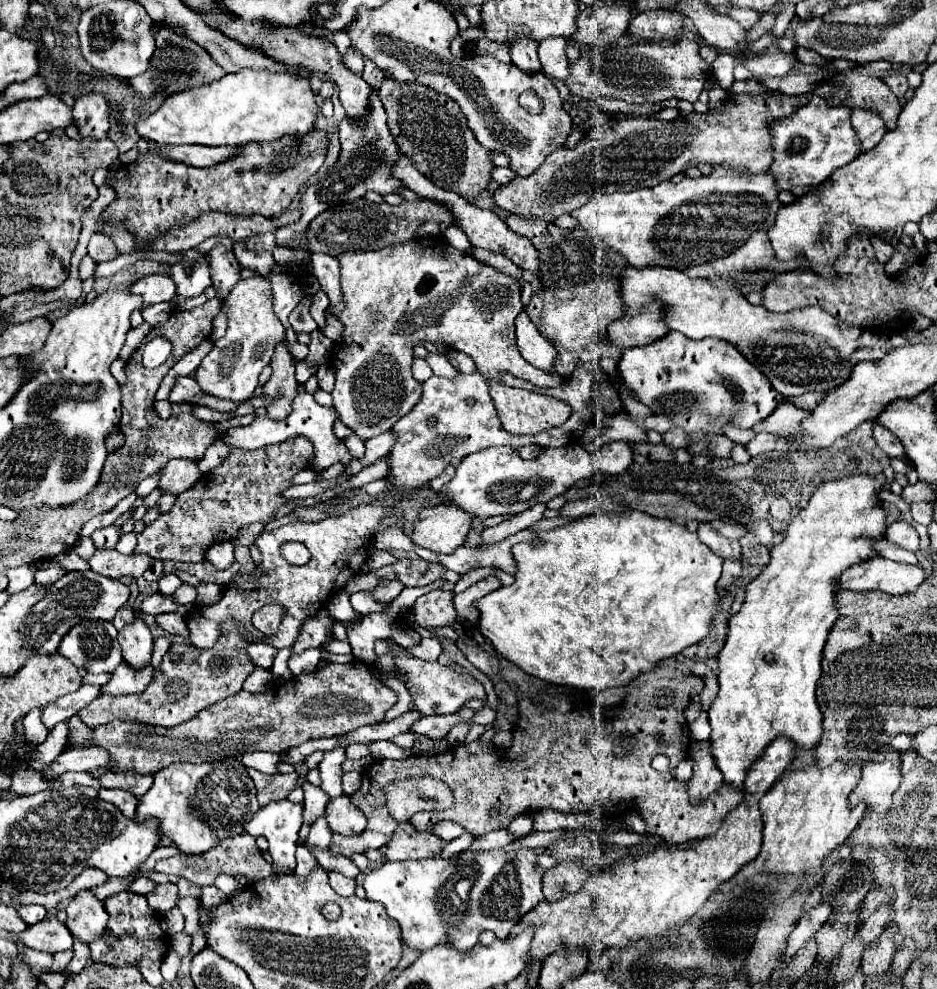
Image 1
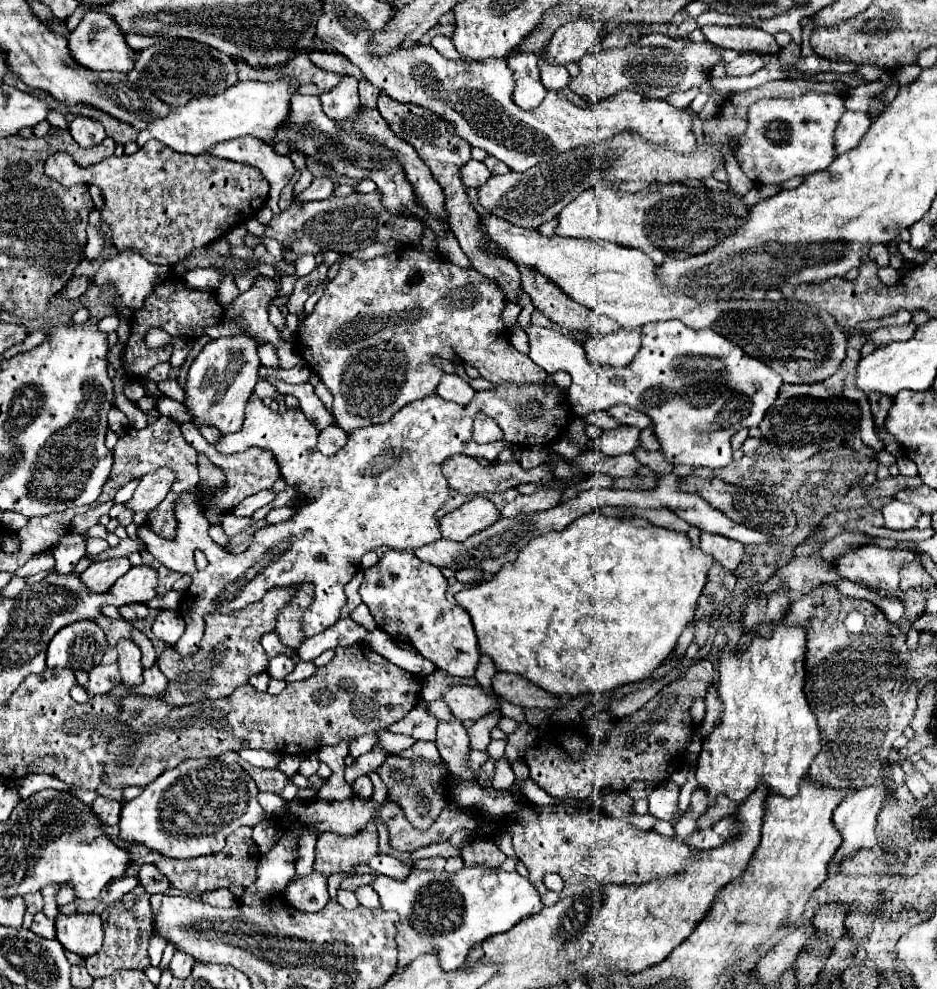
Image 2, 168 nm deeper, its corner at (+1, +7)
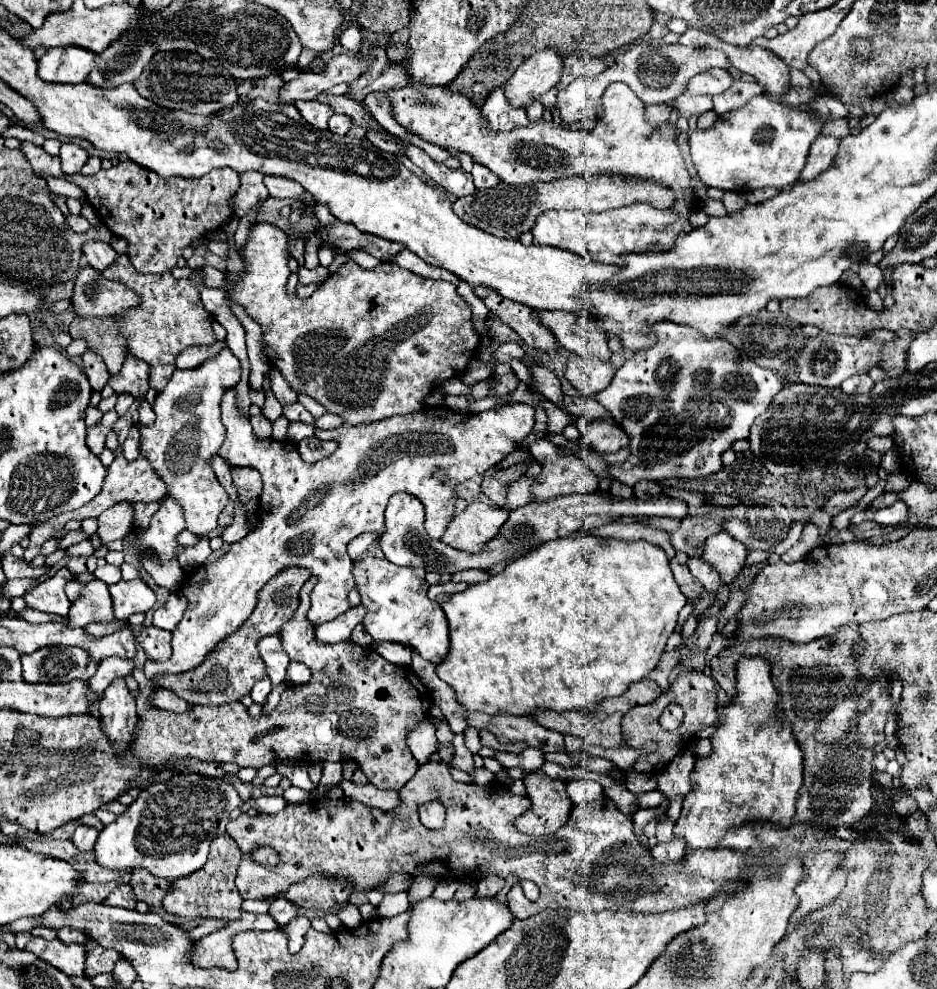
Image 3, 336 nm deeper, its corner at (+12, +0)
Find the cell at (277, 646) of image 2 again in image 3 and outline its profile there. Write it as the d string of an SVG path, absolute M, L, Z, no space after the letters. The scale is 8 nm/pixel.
M272 635L272 637L264 637L260 643L258 643L258 649L260 649L260 655L266 663L266 671L268 671L268 677L272 681L272 687L278 687L280 683L284 683L284 675L286 675L286 667L290 663L286 651L282 649L282 641L278 635Z

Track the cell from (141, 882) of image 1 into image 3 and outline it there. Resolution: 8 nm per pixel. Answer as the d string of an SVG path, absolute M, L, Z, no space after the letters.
M64 927L64 929L58 929L56 931L56 937L62 941L62 943L84 943L86 939L82 939L82 935L78 935L78 931L70 931L68 927Z

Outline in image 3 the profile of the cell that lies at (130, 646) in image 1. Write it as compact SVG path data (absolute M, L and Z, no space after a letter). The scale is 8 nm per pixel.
M116 679L106 691L100 703L100 723L102 731L106 733L114 753L126 751L128 743L132 741L134 727L138 723L136 701L126 689L124 679Z

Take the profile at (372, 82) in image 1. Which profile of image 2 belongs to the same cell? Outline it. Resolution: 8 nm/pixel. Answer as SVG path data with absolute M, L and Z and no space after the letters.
M363 80L359 82L359 96L361 96L361 102L369 108L373 108L377 104L377 96L381 94L379 88L375 88L369 80Z

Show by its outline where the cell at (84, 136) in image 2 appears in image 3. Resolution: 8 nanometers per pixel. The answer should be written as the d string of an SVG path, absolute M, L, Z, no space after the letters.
M64 143L62 149L60 149L60 159L62 159L62 173L64 175L74 175L88 161L88 153L74 143Z

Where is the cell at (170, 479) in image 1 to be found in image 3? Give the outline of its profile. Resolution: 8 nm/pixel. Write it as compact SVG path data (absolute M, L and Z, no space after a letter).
M120 503L110 509L106 509L98 517L98 539L102 543L122 539L132 531L132 505L130 503Z

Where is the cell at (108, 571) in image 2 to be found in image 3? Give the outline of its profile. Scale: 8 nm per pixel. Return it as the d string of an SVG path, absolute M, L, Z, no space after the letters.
M94 579L84 585L84 593L72 603L68 611L70 627L86 627L90 623L112 623L112 597L108 585L100 579Z

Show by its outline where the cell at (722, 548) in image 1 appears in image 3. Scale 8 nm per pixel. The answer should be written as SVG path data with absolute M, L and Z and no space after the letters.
M692 557L688 559L688 567L690 567L690 573L694 575L694 579L704 587L708 589L708 593L716 595L720 589L722 589L722 579L720 575L702 559L702 557Z

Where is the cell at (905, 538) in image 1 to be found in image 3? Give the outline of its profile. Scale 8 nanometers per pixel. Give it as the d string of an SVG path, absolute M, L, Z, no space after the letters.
M896 501L894 505L886 507L886 509L878 509L874 513L874 521L878 525L900 525L908 515L908 507L904 501Z

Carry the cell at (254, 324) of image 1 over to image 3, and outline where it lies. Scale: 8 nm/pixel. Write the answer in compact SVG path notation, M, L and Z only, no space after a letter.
M226 347L220 355L196 369L176 369L166 389L154 399L154 425L146 427L136 423L140 429L138 451L150 461L154 473L166 483L166 495L182 505L186 529L192 533L208 533L216 529L218 515L228 505L228 493L216 481L208 461L218 453L226 437L226 429L220 421L220 399L238 383L238 379L240 363Z

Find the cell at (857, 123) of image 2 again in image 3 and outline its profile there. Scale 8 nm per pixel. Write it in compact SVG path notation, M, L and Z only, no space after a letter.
M820 135L810 147L806 165L804 165L798 181L810 181L816 175L820 175L822 171L826 171L830 167L830 163L834 161L836 153L838 153L838 139L828 137L828 135Z

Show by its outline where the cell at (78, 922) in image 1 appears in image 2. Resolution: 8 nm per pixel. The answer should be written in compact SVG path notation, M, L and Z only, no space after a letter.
M93 912L57 916L57 940L71 952L87 958L101 950L103 922Z

